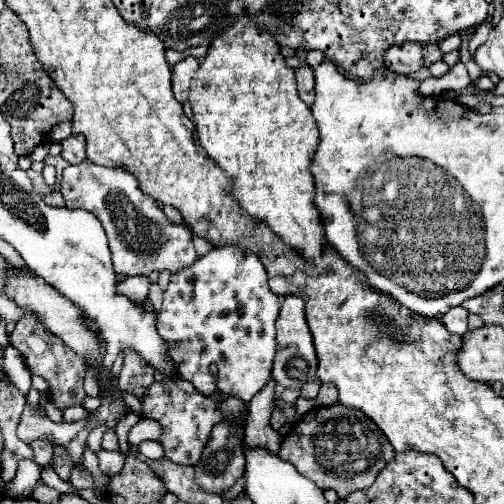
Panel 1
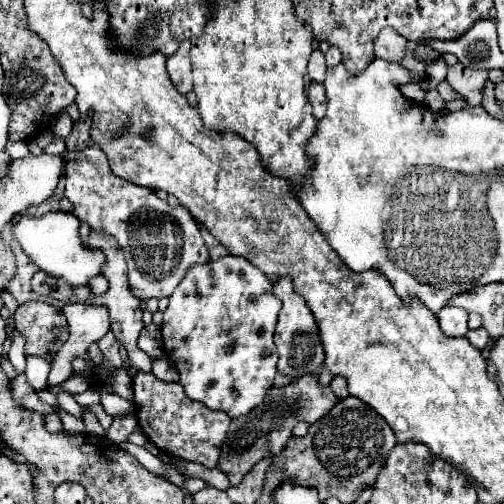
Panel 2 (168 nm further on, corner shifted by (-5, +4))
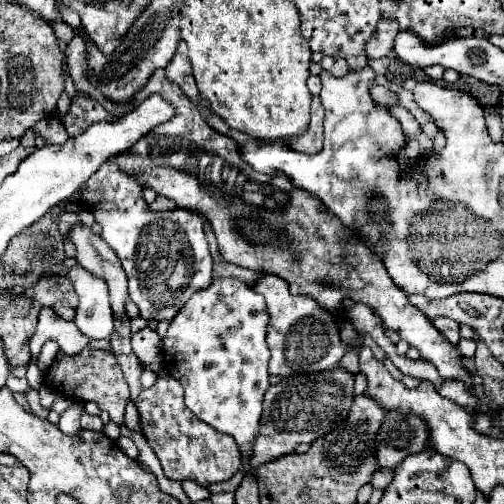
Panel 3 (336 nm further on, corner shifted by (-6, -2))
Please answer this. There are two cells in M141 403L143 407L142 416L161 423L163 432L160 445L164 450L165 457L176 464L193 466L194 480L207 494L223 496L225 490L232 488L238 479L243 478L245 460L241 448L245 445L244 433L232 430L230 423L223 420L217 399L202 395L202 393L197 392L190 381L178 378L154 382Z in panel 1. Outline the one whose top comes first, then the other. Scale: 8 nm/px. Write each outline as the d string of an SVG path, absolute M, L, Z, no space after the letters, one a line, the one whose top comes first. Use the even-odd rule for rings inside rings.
M181 378L154 382L141 403L142 416L161 423L163 432L160 445L165 457L176 464L191 466L196 464L201 459L213 425L223 421L217 399L202 395L190 381Z
M223 420L220 424L213 425L201 459L193 465L193 475L197 485L207 494L223 496L225 490L232 488L238 479L243 478L245 460L241 448L244 445L244 433L232 430L228 421Z

